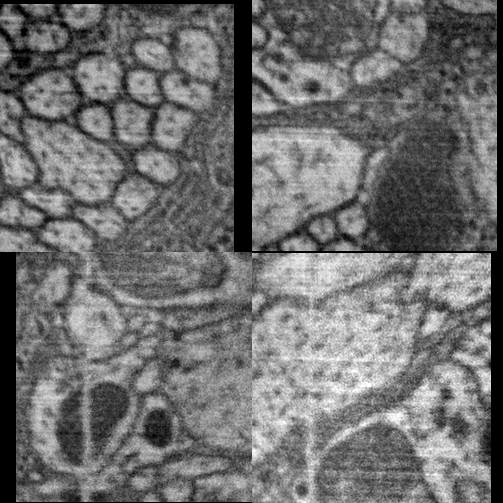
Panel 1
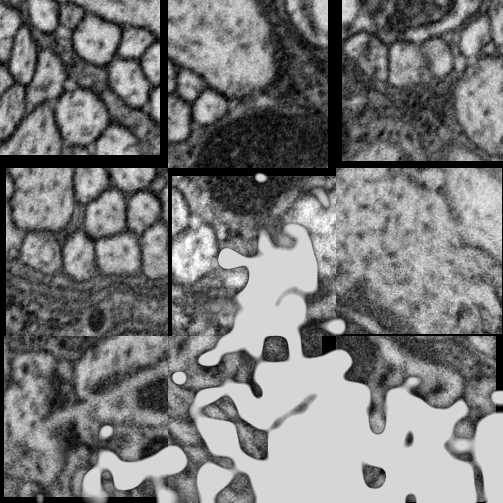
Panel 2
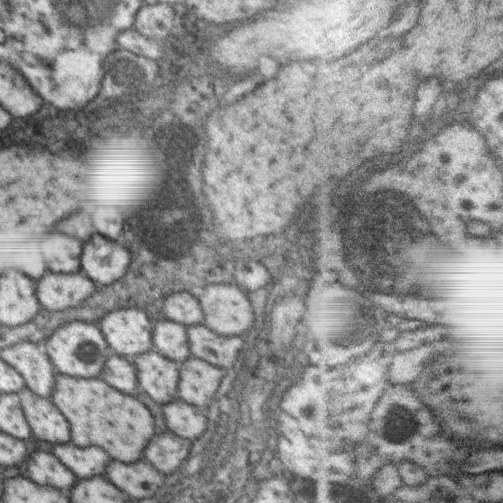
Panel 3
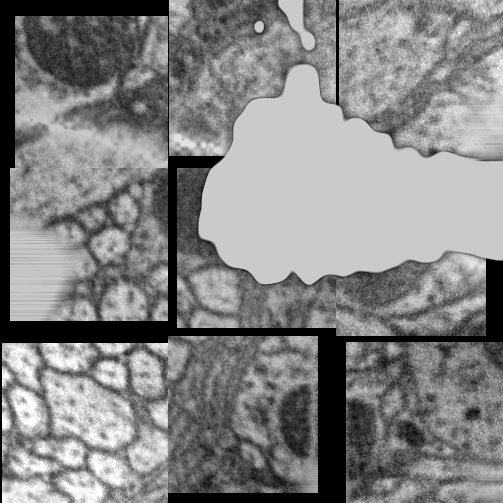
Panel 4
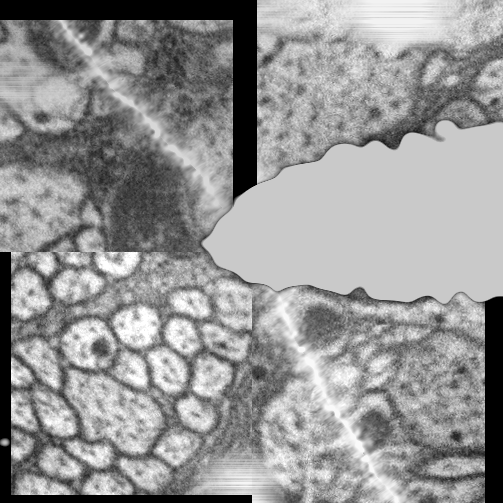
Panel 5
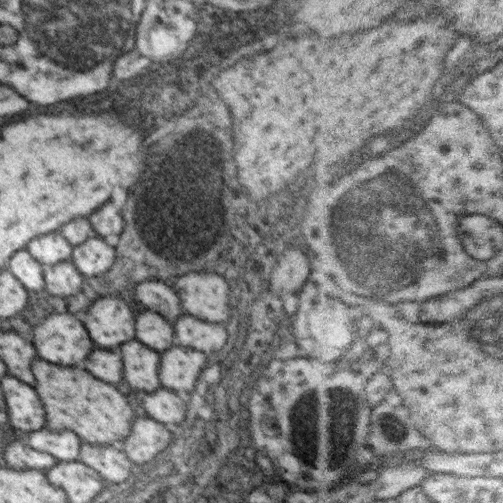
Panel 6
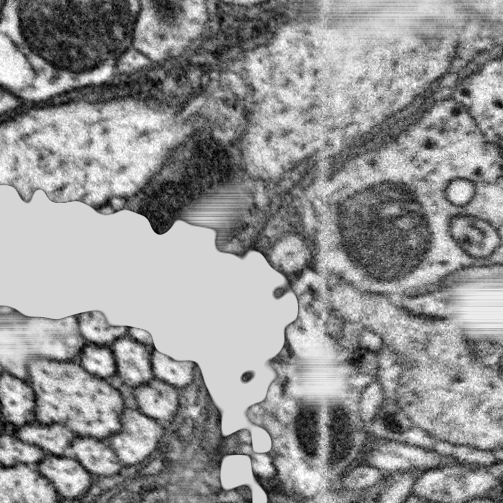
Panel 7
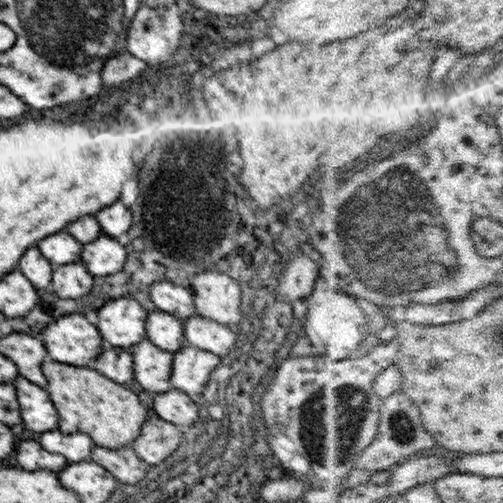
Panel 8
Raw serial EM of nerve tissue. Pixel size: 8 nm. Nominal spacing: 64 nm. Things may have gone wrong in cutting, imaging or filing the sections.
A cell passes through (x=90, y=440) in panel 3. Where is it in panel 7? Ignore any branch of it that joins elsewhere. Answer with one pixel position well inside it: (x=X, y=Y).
(x=66, y=395)

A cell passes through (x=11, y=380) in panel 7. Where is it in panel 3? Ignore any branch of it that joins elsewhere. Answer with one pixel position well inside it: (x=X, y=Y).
(x=47, y=424)

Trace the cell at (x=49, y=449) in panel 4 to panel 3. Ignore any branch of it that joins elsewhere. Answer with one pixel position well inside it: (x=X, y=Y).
(x=84, y=463)

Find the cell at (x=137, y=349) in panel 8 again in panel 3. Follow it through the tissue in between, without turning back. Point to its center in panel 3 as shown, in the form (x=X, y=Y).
(x=160, y=378)

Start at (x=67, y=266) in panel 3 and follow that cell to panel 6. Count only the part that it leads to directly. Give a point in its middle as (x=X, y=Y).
(x=50, y=249)

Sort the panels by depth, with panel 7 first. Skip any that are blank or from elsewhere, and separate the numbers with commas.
7, 4, 6, 8, 1, 2, 5, 3

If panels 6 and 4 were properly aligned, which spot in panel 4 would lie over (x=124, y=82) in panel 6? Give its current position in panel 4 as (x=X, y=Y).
(x=130, y=95)

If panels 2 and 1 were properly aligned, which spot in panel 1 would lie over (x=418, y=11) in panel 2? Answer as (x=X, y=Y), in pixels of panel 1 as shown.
(x=356, y=5)

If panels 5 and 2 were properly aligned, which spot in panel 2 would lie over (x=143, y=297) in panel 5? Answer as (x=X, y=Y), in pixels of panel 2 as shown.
(x=146, y=149)

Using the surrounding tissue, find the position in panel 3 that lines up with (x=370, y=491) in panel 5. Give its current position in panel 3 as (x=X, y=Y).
(x=382, y=479)

